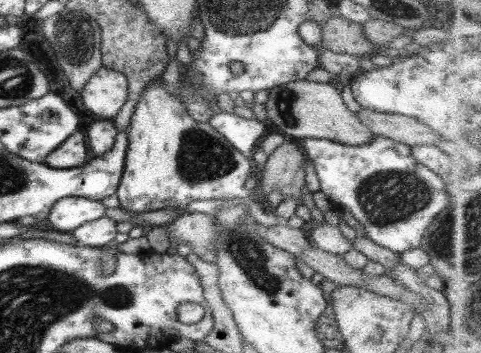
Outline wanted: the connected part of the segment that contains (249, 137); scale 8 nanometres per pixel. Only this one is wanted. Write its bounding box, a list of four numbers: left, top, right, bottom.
[209,112,269,158]

